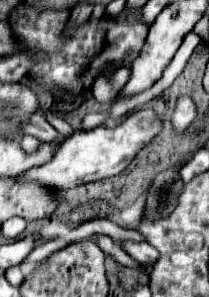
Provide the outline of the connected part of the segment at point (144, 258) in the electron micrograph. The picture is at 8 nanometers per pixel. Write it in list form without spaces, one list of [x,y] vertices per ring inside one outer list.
[[[122,242],[122,248],[138,262],[142,264],[150,264],[154,266],[154,262],[158,260],[158,250],[152,248],[148,242]]]

